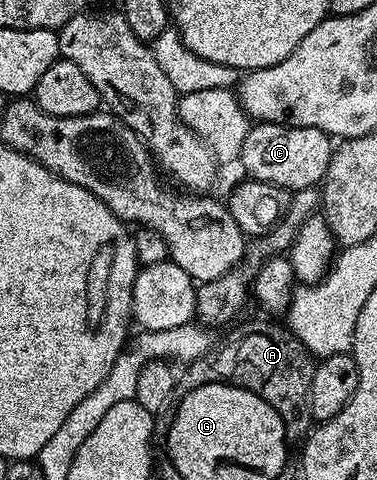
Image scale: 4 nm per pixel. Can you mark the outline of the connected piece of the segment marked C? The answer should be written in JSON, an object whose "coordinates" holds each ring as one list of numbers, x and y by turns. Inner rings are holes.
{"coordinates":[[257,122,250,125,243,141,239,166,255,182,281,186,290,192,317,186,331,164,334,143,330,135,310,126,282,126,279,122]]}

